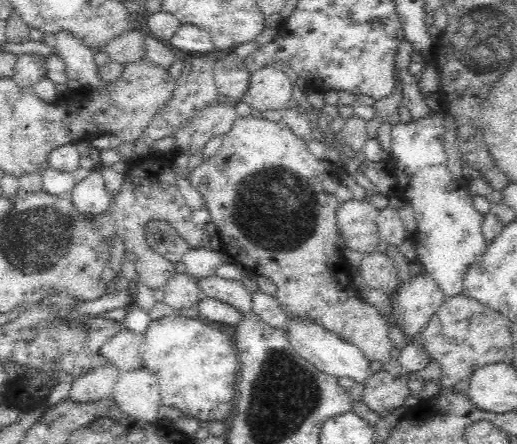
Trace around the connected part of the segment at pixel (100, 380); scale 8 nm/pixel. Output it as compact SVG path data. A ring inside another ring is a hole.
M111 363L90 370L86 375L77 377L71 386L69 399L76 403L92 403L112 394L121 370Z

